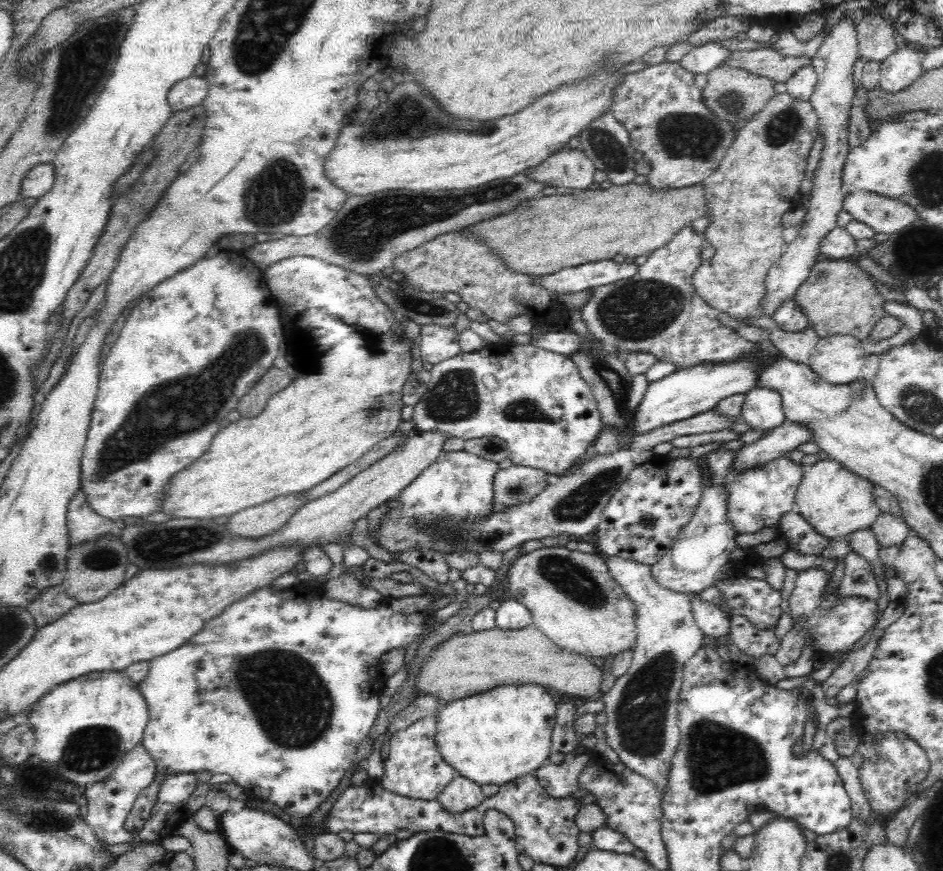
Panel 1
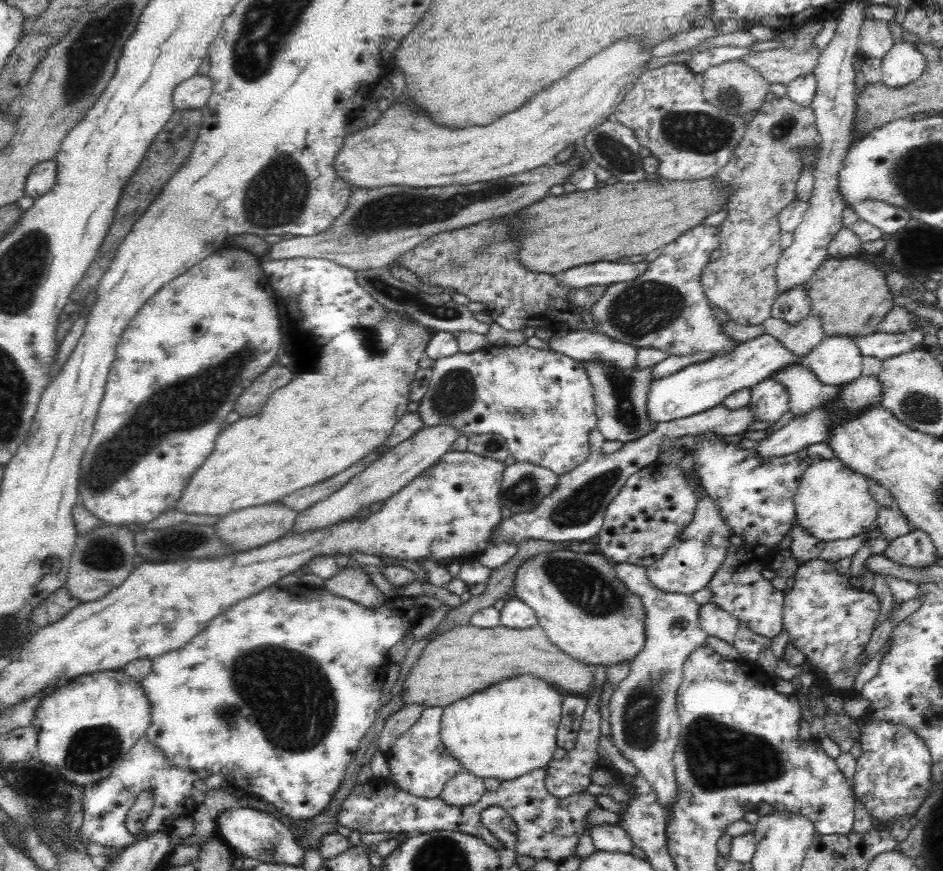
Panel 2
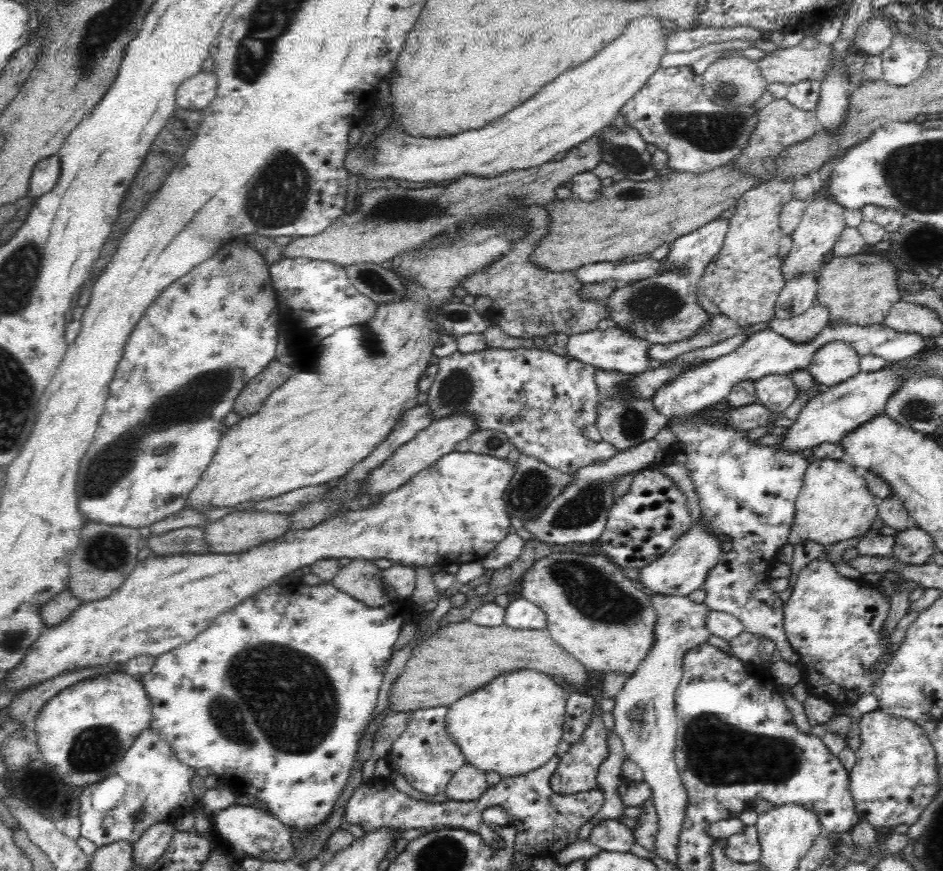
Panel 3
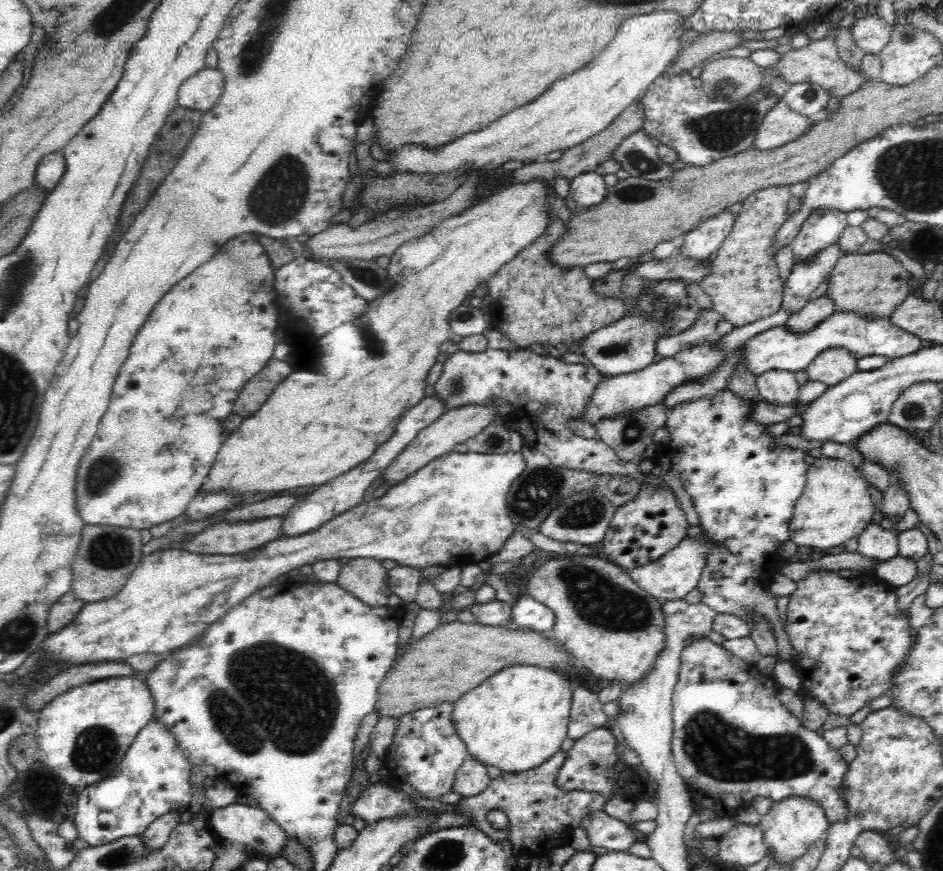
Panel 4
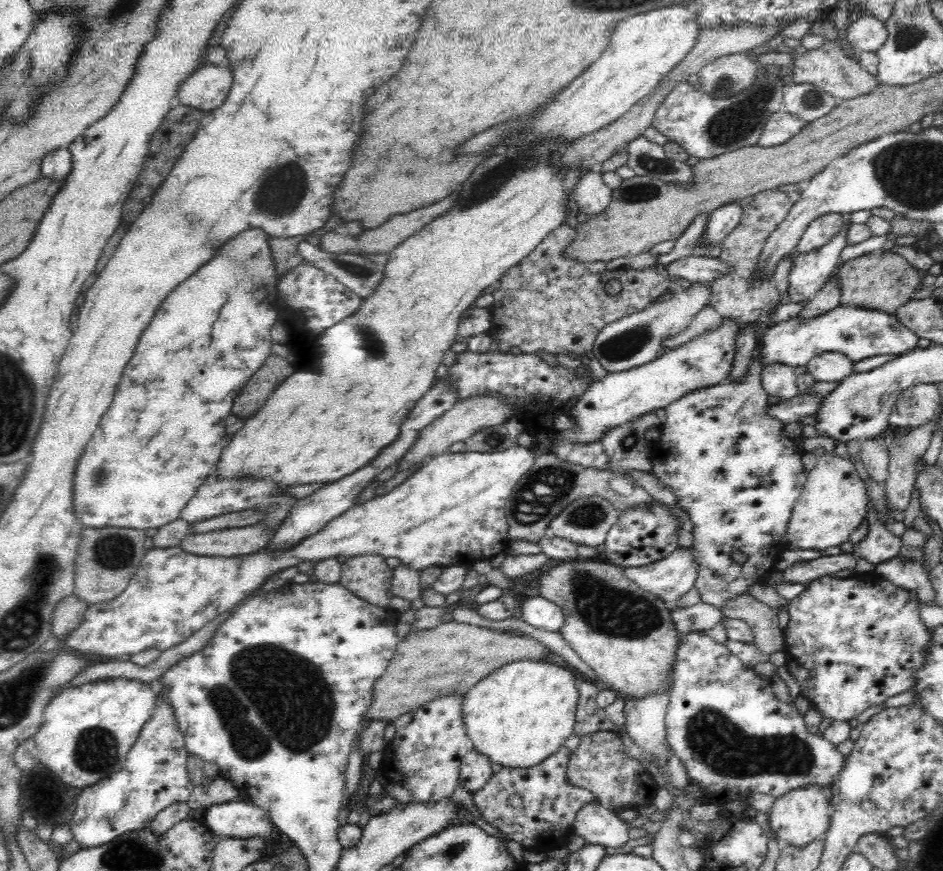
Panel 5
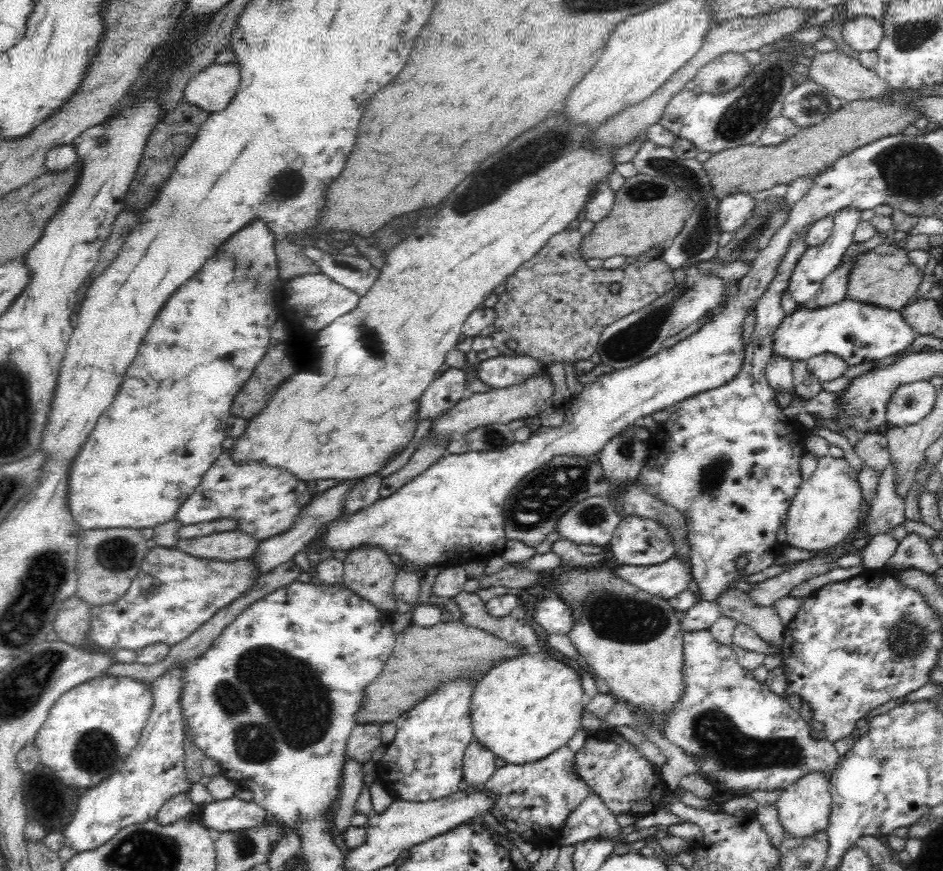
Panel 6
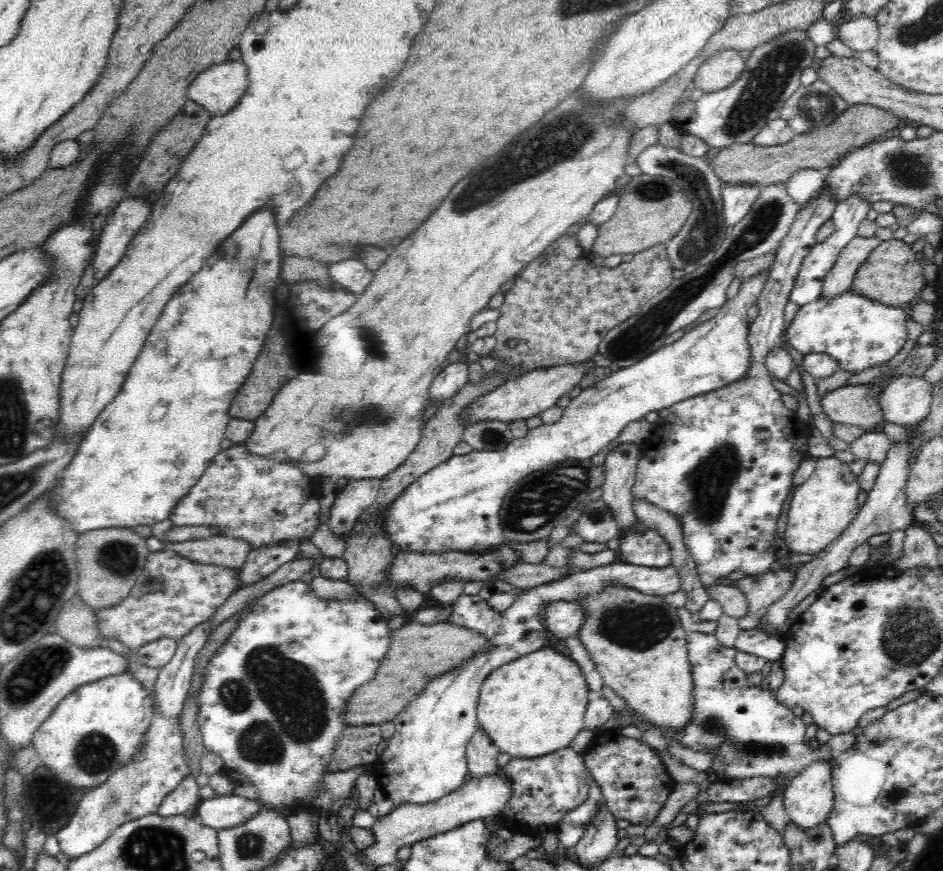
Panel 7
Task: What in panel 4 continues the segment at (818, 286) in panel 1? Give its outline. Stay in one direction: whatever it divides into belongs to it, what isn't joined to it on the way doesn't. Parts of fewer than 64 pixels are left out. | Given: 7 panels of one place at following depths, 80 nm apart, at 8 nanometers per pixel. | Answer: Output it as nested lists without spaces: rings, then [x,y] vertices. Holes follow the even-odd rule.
[[[888,253],[840,254],[826,274],[820,293],[830,297],[834,313],[856,313],[867,319],[888,319],[892,310],[908,296],[908,278],[911,274]]]

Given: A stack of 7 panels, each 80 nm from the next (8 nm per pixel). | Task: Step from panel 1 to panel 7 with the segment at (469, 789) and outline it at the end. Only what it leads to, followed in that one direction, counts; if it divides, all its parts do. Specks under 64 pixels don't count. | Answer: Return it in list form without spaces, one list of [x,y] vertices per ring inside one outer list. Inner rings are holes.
[[[480,729],[474,731],[473,737],[466,748],[466,768],[471,779],[490,776],[497,772],[499,768],[496,765],[498,758],[498,748],[494,747],[494,743],[488,739],[486,733],[482,733]]]

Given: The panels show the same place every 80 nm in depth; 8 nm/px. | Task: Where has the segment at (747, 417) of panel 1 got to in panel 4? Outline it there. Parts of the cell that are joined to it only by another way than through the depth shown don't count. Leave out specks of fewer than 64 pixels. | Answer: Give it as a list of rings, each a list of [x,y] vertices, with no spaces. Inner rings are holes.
[[[771,370],[756,377],[756,388],[762,401],[788,406],[796,401],[800,384],[793,372]]]

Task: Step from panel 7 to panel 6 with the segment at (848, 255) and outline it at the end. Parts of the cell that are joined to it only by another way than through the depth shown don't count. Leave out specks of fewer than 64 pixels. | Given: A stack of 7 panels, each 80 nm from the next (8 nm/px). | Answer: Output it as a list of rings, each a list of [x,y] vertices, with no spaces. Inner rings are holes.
[[[852,258],[850,261],[842,263],[822,281],[820,290],[808,302],[805,302],[807,310],[822,310],[845,299],[846,282],[848,274],[850,274],[850,266],[854,264],[854,260],[855,258]]]

